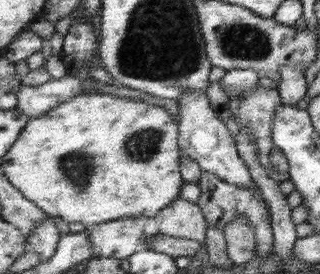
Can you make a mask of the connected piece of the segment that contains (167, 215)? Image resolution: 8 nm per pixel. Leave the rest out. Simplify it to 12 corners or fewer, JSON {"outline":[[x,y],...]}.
{"outline":[[176,198],[155,216],[159,233],[204,244],[198,203]]}

